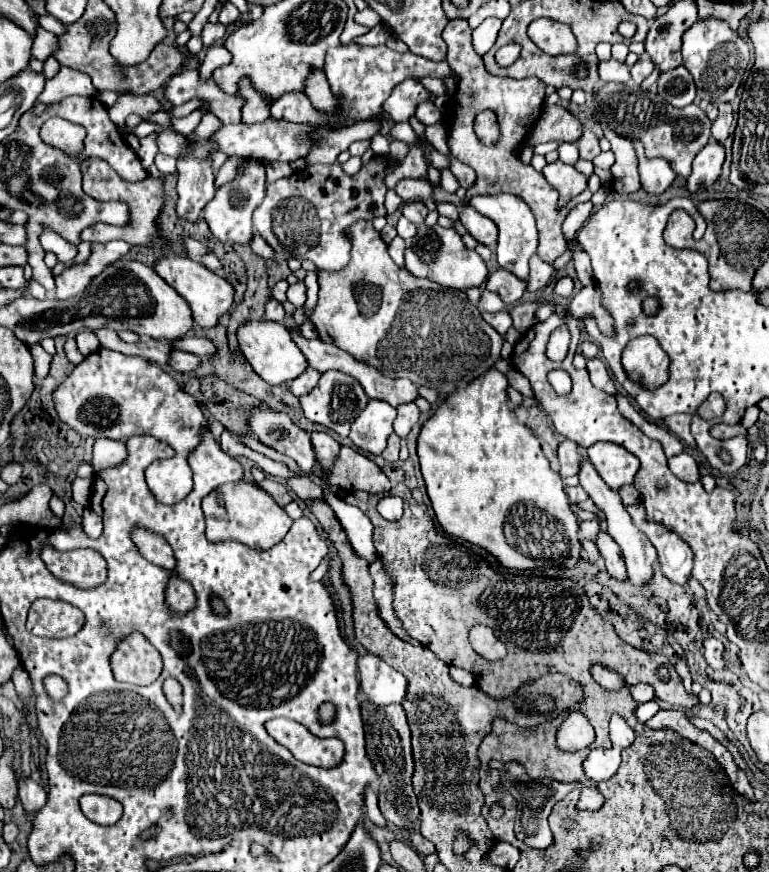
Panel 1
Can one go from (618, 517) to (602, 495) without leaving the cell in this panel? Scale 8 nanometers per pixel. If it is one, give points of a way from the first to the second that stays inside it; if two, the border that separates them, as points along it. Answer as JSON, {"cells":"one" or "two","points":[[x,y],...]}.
{"cells":"one","points":[[611,504]]}

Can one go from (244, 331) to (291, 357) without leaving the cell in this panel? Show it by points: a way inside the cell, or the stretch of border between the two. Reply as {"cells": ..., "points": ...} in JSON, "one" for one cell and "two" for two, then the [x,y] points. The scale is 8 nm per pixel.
{"cells":"one","points":[[272,343],[286,356]]}

